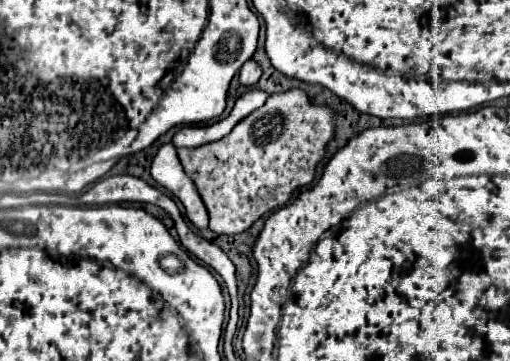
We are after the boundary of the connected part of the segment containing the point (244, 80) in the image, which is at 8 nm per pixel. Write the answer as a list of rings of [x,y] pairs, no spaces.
[[[253,59],[247,61],[247,63],[241,67],[241,71],[239,71],[239,83],[241,83],[243,87],[253,87],[253,85],[257,85],[259,77],[261,77],[261,67],[259,67]]]

